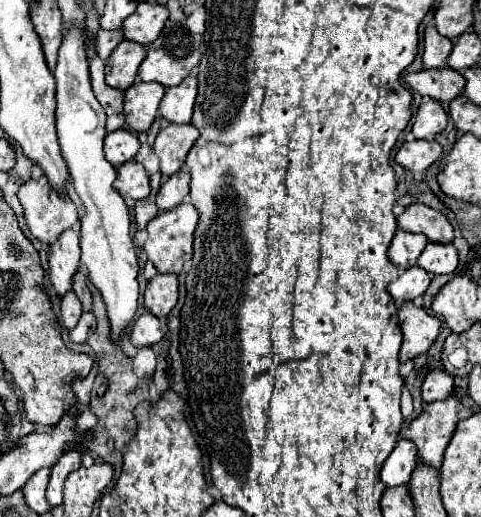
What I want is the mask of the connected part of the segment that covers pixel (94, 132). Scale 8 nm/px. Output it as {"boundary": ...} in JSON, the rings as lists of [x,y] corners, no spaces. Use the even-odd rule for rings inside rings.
{"boundary":[[[63,31],[63,43],[55,67],[57,81],[57,133],[63,157],[73,177],[73,187],[81,197],[87,213],[81,219],[81,263],[87,269],[87,277],[101,291],[111,321],[111,337],[119,339],[125,325],[133,319],[137,309],[139,285],[137,285],[137,255],[131,239],[129,209],[119,191],[115,191],[115,167],[105,159],[103,139],[105,111],[93,95],[85,43],[79,31]]]}

